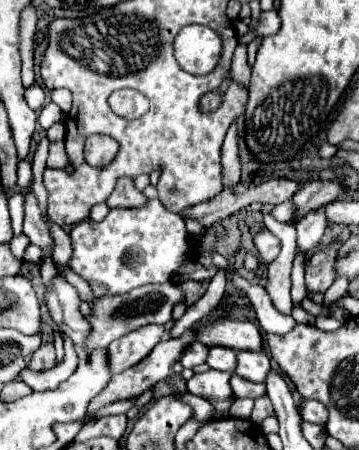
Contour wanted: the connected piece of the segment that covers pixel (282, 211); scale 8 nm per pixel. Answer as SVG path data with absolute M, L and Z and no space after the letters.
M286 200L284 204L280 204L280 206L276 206L276 208L272 210L272 216L274 216L276 220L280 220L280 222L292 224L292 222L294 222L292 210L294 210L294 202L292 202L292 200Z

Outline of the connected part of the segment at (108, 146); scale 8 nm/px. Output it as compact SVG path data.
M92 134L88 138L88 152L86 152L86 160L94 166L94 168L104 168L106 164L110 164L114 160L114 156L118 154L118 142L110 136L102 136L102 134Z

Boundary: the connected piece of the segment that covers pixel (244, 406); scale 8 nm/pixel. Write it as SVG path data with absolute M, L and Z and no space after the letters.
M237 398L230 410L229 415L235 418L249 419L254 407L254 400L250 398Z

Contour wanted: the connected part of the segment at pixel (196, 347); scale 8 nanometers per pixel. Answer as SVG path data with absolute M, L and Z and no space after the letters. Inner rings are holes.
M194 342L194 344L188 344L186 346L186 352L182 352L182 360L180 362L182 362L184 368L194 368L198 364L204 364L206 362L206 356L208 356L206 344Z

